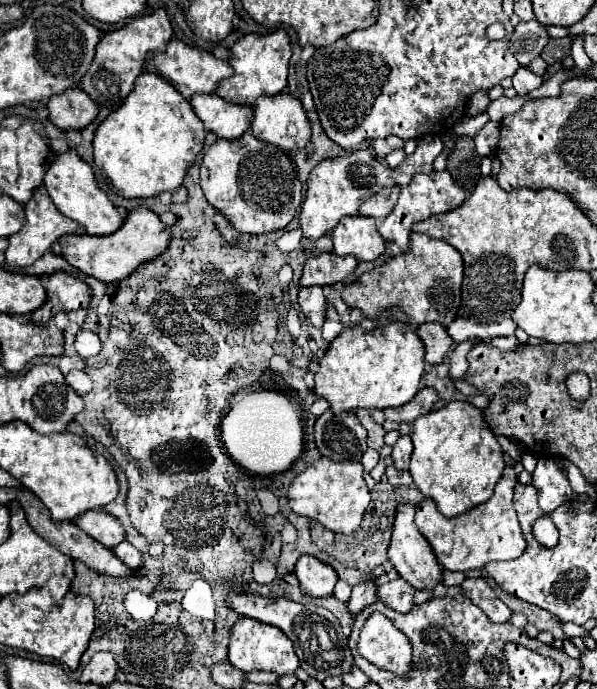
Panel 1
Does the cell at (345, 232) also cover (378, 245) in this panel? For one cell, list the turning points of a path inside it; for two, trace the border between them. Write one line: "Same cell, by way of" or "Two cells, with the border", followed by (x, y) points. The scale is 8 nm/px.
Same cell, by way of (361, 241)

